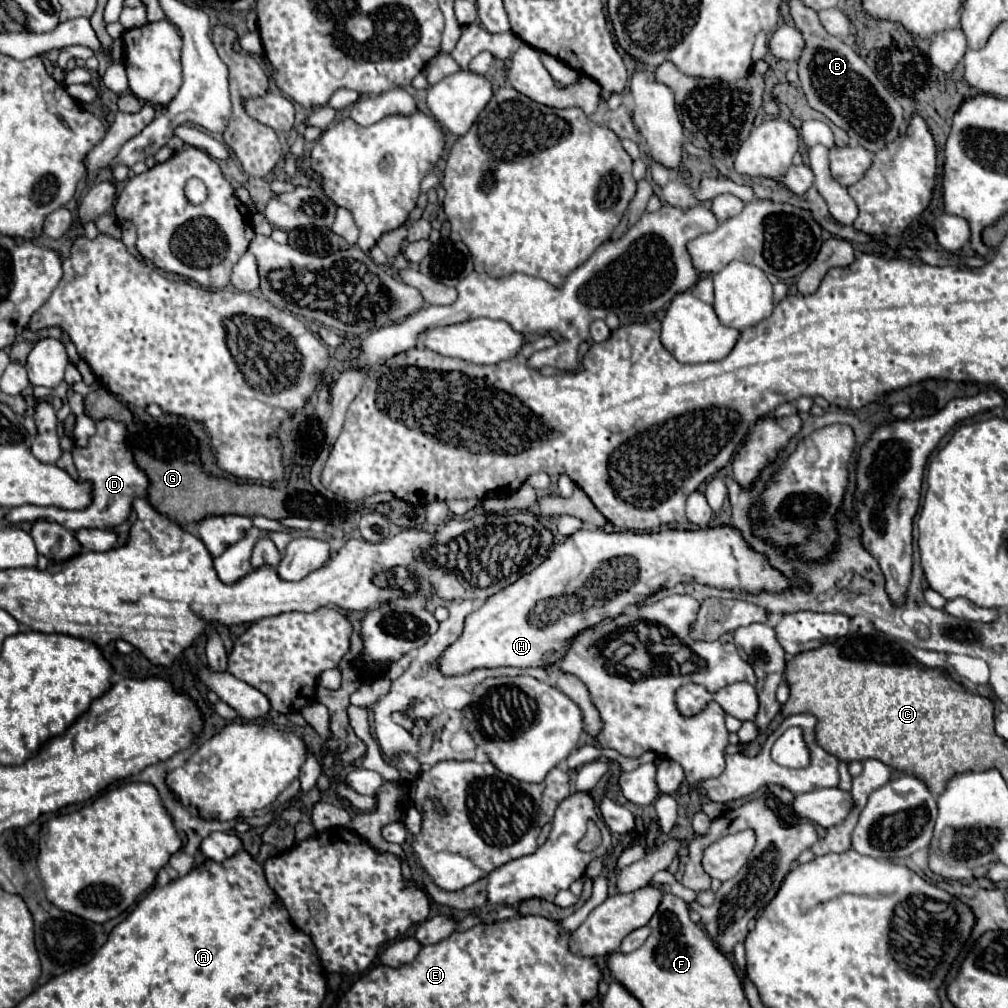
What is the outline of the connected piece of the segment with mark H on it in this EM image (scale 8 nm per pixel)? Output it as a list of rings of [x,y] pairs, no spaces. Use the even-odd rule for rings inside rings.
[[[710,527],[710,529],[696,529],[696,531],[662,529],[662,531],[658,531],[658,533],[632,533],[632,531],[606,533],[606,531],[602,531],[602,529],[594,529],[594,531],[590,531],[590,529],[578,529],[578,531],[576,531],[574,535],[570,535],[564,543],[556,543],[556,545],[550,549],[550,555],[548,555],[534,571],[518,577],[510,587],[506,587],[506,589],[502,589],[500,593],[488,597],[486,603],[484,603],[484,607],[478,609],[478,611],[474,611],[474,613],[470,615],[470,619],[466,621],[466,627],[464,627],[464,633],[458,637],[458,641],[452,643],[452,645],[444,651],[444,655],[438,659],[438,667],[440,667],[440,671],[442,671],[444,675],[462,675],[462,673],[468,673],[468,671],[478,669],[478,667],[488,667],[488,669],[490,669],[490,667],[542,667],[542,665],[548,665],[548,663],[558,663],[558,661],[564,657],[564,651],[566,651],[566,647],[570,645],[570,641],[572,641],[580,631],[584,631],[584,629],[588,629],[588,627],[594,627],[596,623],[600,623],[600,621],[606,619],[606,617],[618,617],[618,615],[622,615],[622,611],[624,611],[628,605],[636,605],[636,603],[648,599],[650,595],[654,595],[656,591],[664,589],[670,577],[674,577],[674,585],[696,581],[696,583],[702,583],[702,585],[708,585],[708,587],[734,589],[734,591],[736,591],[736,589],[744,589],[744,591],[748,591],[748,593],[758,593],[758,591],[784,591],[786,587],[790,587],[790,581],[788,581],[784,575],[780,575],[776,569],[772,569],[772,567],[768,565],[768,559],[766,559],[764,555],[752,551],[752,549],[746,545],[746,541],[742,539],[742,535],[740,535],[736,529],[732,529],[732,527]],[[608,577],[636,577],[636,581],[634,581],[634,585],[632,585],[628,591],[616,593],[614,597],[608,599]]]

